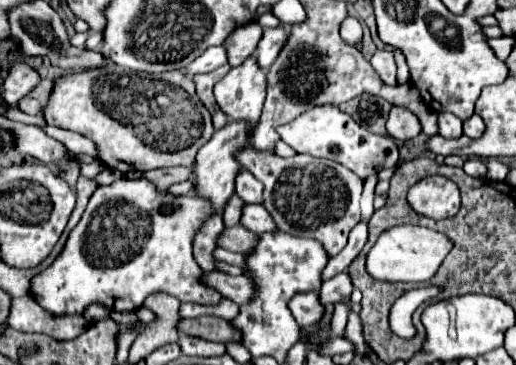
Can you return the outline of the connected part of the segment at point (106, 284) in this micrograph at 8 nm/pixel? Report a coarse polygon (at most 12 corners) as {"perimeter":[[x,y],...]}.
{"perimeter":[[98,187],[34,275],[48,313],[216,305],[192,241],[206,197]]}

